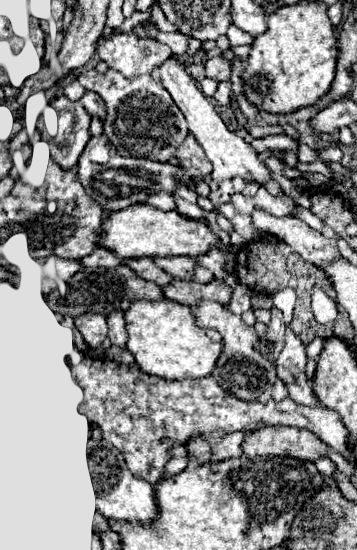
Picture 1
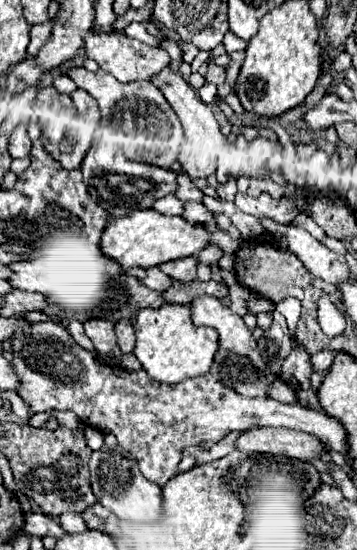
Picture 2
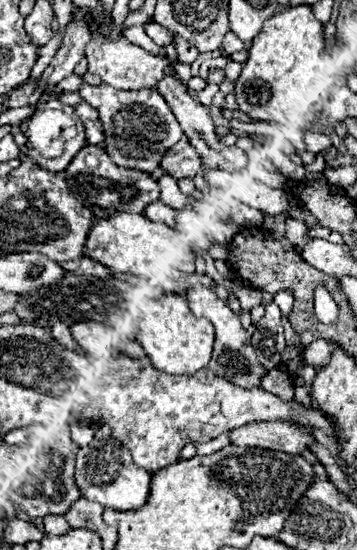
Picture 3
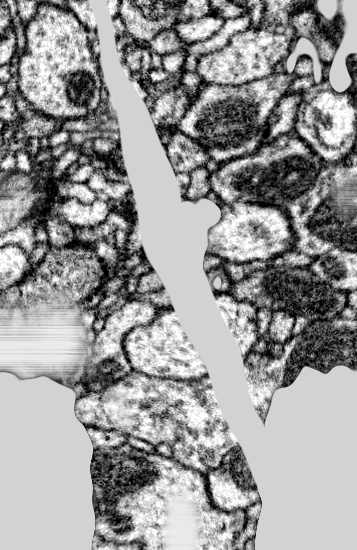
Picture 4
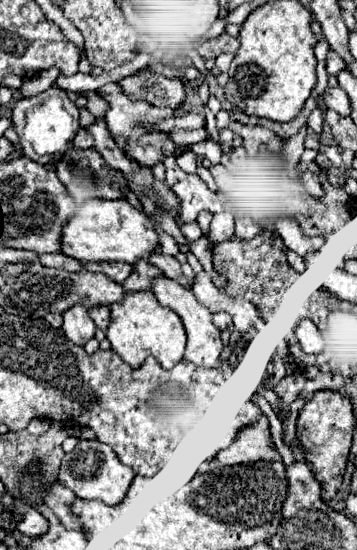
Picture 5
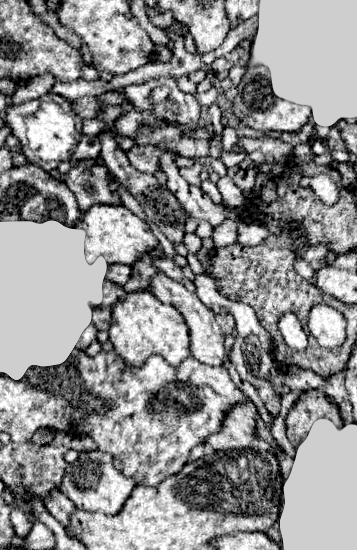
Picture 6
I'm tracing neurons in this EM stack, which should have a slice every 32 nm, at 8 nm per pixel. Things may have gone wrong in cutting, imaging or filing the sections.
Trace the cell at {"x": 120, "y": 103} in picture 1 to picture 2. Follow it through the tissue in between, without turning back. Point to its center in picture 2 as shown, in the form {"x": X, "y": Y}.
{"x": 137, "y": 125}

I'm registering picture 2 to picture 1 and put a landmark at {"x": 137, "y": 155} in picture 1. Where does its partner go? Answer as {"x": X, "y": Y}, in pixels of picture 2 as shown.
{"x": 143, "y": 161}

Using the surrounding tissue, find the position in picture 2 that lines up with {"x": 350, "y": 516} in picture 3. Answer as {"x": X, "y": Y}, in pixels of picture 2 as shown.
{"x": 351, "y": 516}

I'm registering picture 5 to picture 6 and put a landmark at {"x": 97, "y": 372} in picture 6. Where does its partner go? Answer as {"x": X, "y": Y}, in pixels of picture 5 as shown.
{"x": 94, "y": 369}

